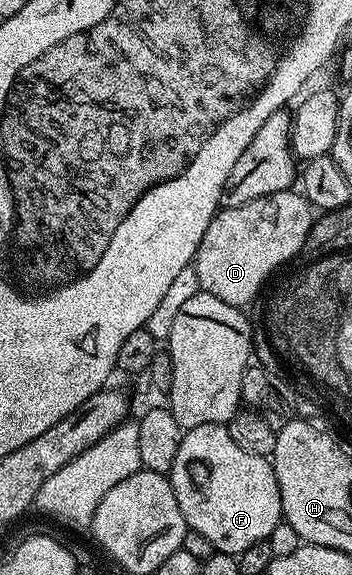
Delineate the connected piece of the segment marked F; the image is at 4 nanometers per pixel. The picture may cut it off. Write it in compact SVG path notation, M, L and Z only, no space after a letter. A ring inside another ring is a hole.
M205 424L185 429L168 479L176 494L176 502L180 502L180 514L184 514L187 529L208 538L216 552L238 557L256 542L269 540L272 530L283 523L280 486L276 482L273 463L267 457L240 450L240 446L232 442L232 434L225 424Z

